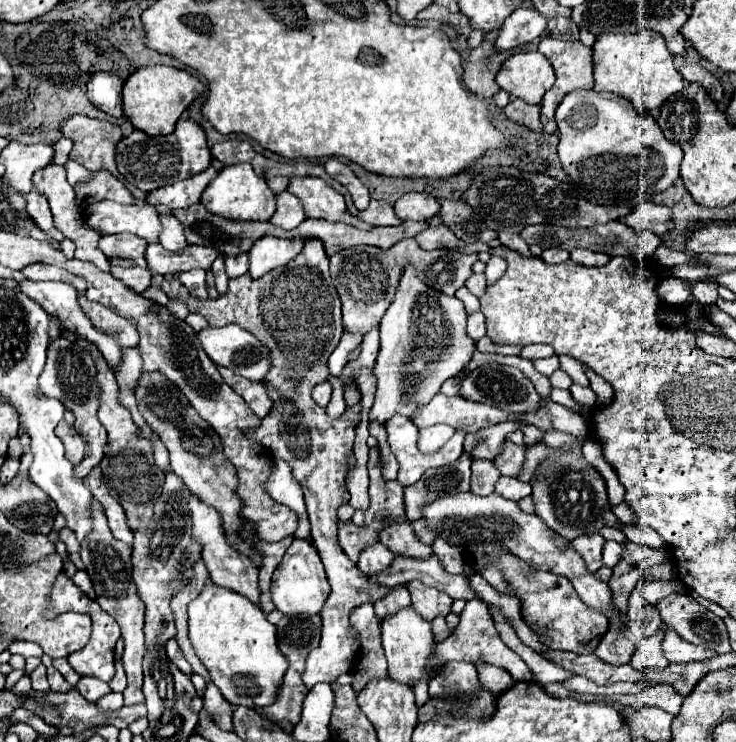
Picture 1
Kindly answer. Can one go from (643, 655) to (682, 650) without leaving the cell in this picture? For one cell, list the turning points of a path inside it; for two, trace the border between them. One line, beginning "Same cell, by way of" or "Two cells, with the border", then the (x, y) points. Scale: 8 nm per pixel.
Two cells, with the border (662, 628), (664, 630), (664, 638), (661, 644), (661, 648), (664, 652), (664, 655), (666, 656), (666, 659), (669, 661), (669, 664)

